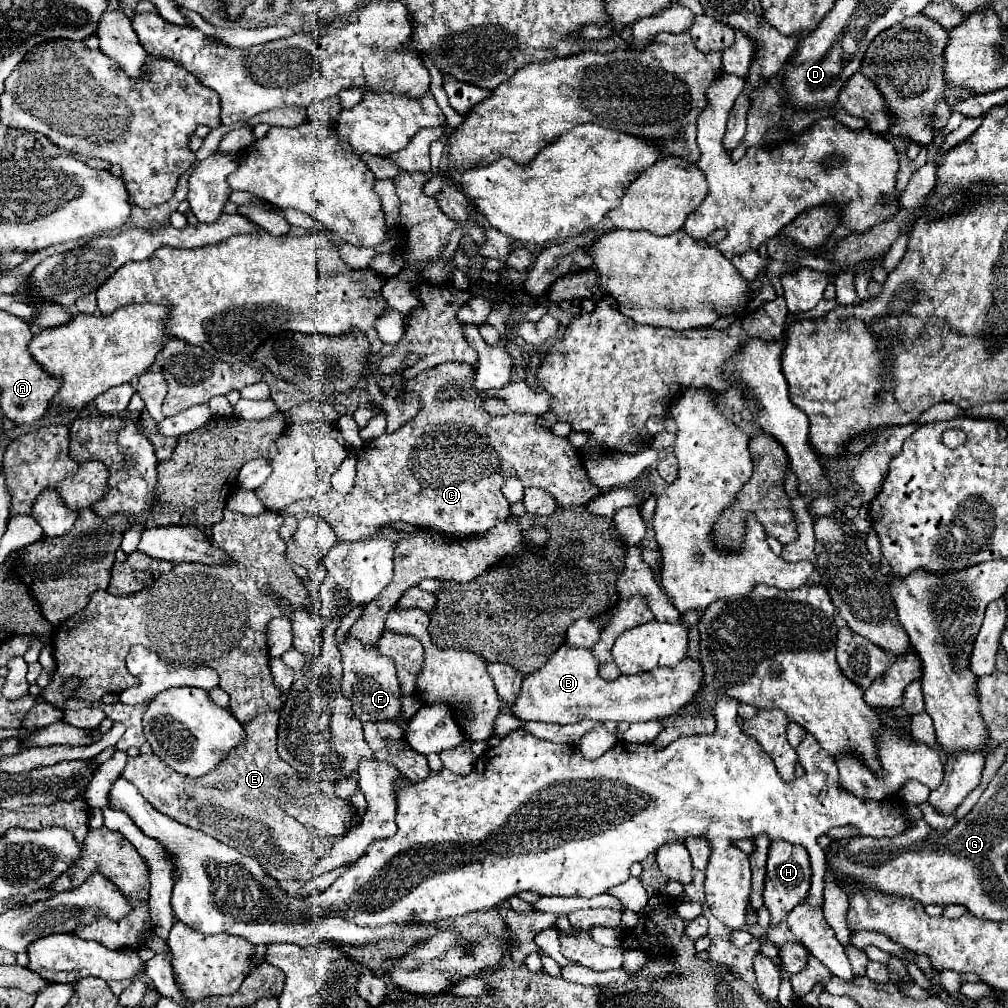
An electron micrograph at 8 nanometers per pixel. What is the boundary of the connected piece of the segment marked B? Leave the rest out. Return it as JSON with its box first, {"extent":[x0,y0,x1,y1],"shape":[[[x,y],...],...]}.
{"extent":[511,644,703,722],"shape":[[[563,644],[549,656],[545,666],[537,672],[525,674],[521,692],[511,706],[513,716],[519,720],[535,722],[649,722],[663,720],[677,714],[683,706],[691,704],[703,688],[703,666],[699,660],[683,658],[675,668],[653,668],[637,676],[619,676],[617,680],[603,680],[597,672],[599,662],[585,654],[573,654],[573,648]]]}

